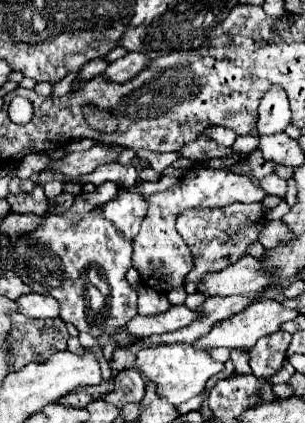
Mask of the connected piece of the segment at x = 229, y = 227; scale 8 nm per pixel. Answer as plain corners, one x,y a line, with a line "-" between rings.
233,203
225,207
197,207
197,209
185,209
177,217
177,231
191,249
193,255
193,269
185,277
185,291
195,293
197,283
207,273
217,273
229,265
233,265
237,259
249,255
249,245
259,241
259,233
269,225
269,207
263,203

